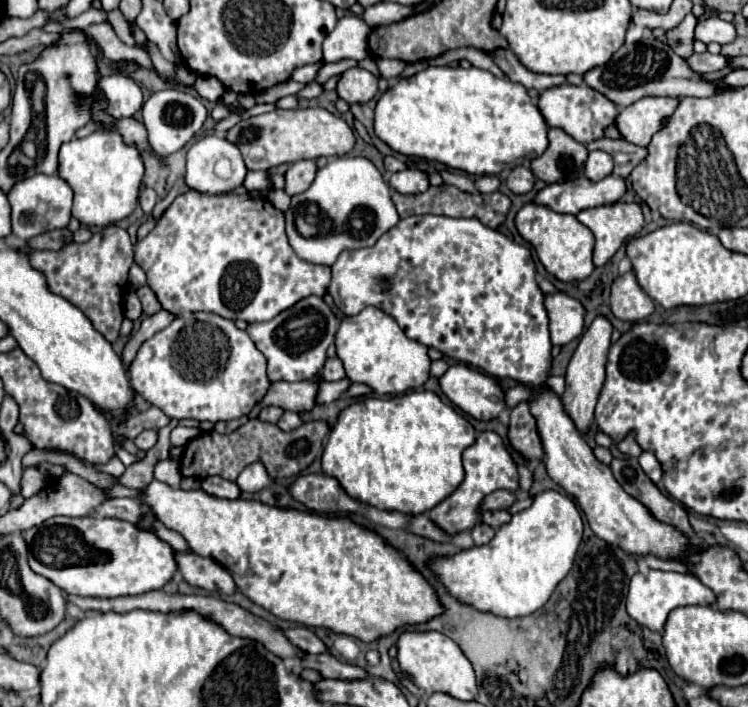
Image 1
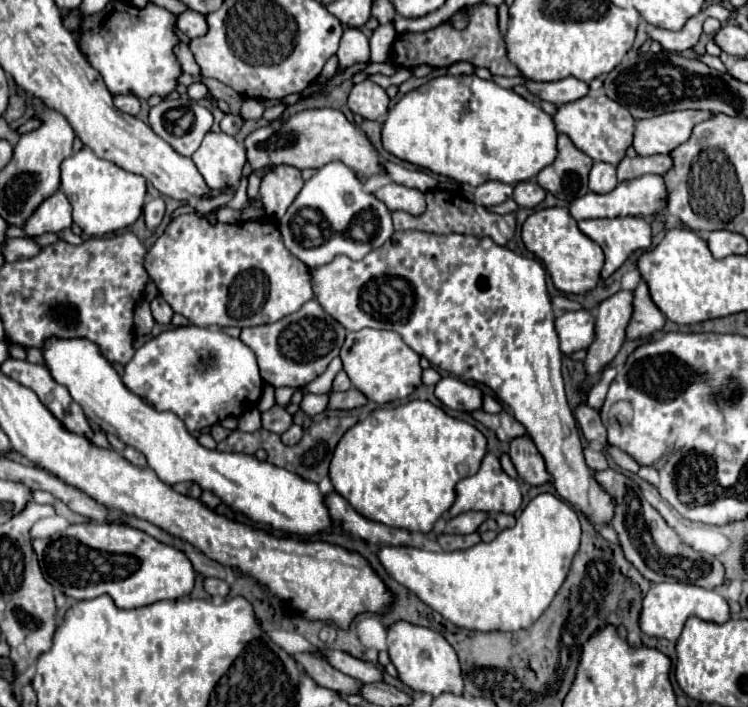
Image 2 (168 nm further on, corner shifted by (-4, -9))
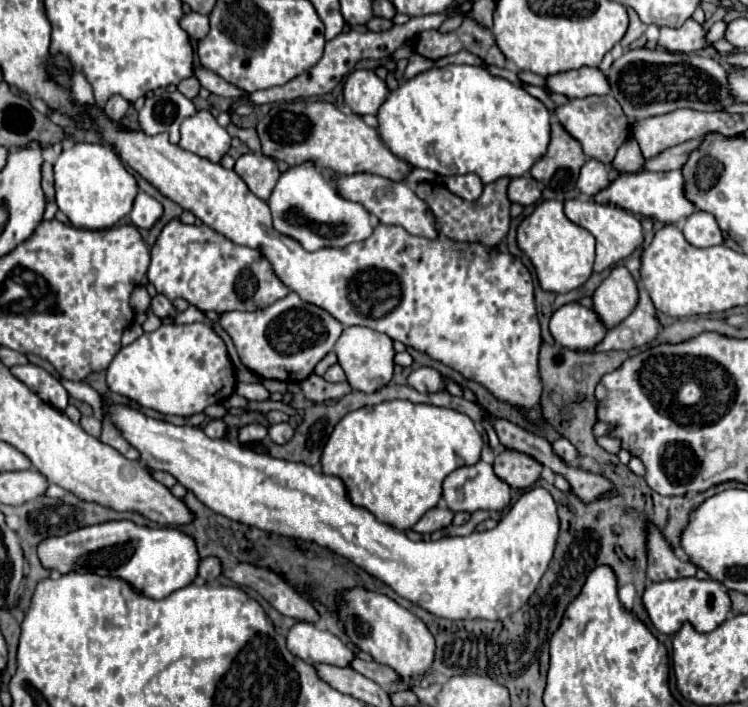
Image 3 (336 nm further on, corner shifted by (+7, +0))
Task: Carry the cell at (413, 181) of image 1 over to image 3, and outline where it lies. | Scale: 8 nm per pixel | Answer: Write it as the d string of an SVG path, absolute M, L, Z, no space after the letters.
M358 172L358 174L350 174L350 176L338 176L334 184L336 184L336 192L340 192L340 196L344 196L344 200L362 204L382 224L402 226L406 232L410 232L414 236L424 236L428 240L436 240L440 236L436 232L436 224L432 224L432 212L428 212L428 204L424 204L424 200L420 200L408 188L406 182L392 182L384 176Z

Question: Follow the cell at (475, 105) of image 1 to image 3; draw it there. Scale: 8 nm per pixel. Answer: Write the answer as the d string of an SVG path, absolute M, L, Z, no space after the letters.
M456 66L430 68L420 72L412 80L402 82L378 110L378 132L386 148L400 160L410 162L416 168L430 170L440 176L478 174L482 184L496 182L502 176L524 176L538 158L544 156L550 142L550 112L546 106L530 96L524 88L512 82L488 74L480 66Z

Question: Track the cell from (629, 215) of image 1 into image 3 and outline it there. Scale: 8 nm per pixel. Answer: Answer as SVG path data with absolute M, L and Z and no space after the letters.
M574 198L574 200L566 200L564 202L564 214L578 226L586 228L594 238L596 238L596 262L594 262L594 272L602 272L610 266L614 266L616 262L628 258L642 242L642 224L640 220L618 206L612 204L598 204L590 198Z

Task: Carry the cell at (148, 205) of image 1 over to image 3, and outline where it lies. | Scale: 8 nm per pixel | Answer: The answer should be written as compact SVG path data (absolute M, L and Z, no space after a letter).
M140 190L138 196L136 196L136 200L134 200L134 208L130 212L132 224L136 228L150 230L162 218L162 214L164 214L162 204L156 198L152 198L152 196L148 196L146 192Z

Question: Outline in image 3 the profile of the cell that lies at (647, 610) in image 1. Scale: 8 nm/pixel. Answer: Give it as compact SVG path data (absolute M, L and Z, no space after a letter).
M678 578L678 580L664 580L652 582L644 590L644 606L654 628L662 634L676 634L684 622L690 622L698 632L712 632L718 628L732 610L732 602L728 592L714 580L696 580L696 578Z

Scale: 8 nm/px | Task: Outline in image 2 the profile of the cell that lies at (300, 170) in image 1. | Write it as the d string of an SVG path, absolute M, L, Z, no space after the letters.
M279 165L271 169L263 181L261 181L261 191L259 199L263 201L265 213L271 219L283 217L291 201L299 195L299 189L303 189L305 181L301 177L301 171L289 165Z

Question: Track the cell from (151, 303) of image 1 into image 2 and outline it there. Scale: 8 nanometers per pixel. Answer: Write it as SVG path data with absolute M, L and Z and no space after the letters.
M161 295L151 301L151 313L153 313L155 321L163 323L163 325L167 325L171 321L171 317L173 317L173 309L165 303L165 299Z

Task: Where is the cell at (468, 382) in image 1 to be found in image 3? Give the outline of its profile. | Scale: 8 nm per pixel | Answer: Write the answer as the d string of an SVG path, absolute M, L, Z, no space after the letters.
M426 366L412 370L406 380L418 392L428 392L430 394L430 392L438 392L438 390L444 388L444 382L442 382L440 372L434 370L434 368L426 368Z

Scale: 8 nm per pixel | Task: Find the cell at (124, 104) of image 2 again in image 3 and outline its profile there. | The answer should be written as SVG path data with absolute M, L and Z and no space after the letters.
M112 96L112 98L108 100L108 104L106 104L104 112L106 112L106 116L108 116L108 118L112 118L112 120L120 122L120 120L126 116L128 108L130 108L130 102L128 102L128 100L124 100L122 96Z

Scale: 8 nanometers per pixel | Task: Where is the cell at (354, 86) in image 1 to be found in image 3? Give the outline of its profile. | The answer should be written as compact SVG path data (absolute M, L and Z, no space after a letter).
M354 70L344 82L344 102L354 114L376 114L386 96L386 82L372 70Z

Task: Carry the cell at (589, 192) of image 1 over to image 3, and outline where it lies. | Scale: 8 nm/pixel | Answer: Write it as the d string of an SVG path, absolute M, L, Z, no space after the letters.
M680 170L672 172L642 172L642 174L620 174L608 188L596 194L592 200L596 202L612 202L628 212L648 216L662 224L674 224L680 218L688 218L696 212L696 206L684 196L684 176Z

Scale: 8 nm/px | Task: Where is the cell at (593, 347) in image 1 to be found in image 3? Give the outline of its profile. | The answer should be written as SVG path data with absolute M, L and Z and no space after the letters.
M616 266L594 292L594 312L608 328L620 324L638 304L638 286L628 268Z

